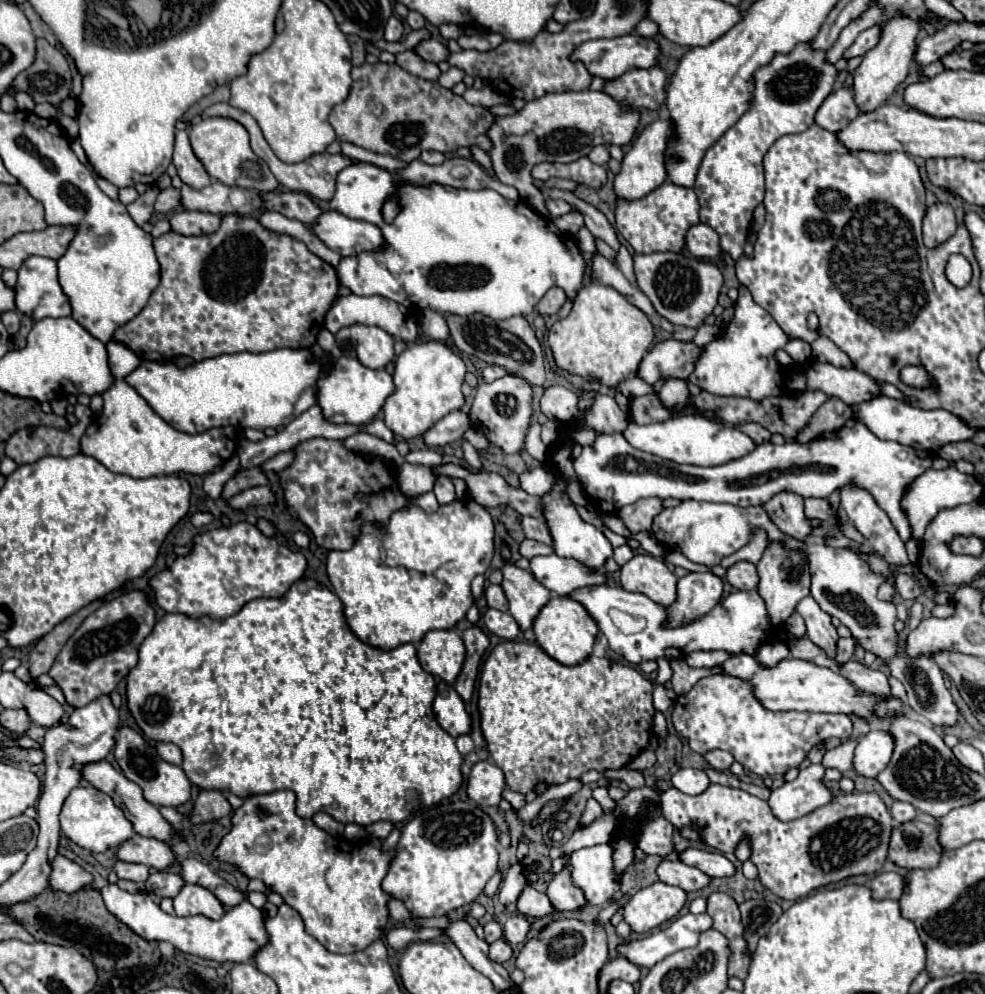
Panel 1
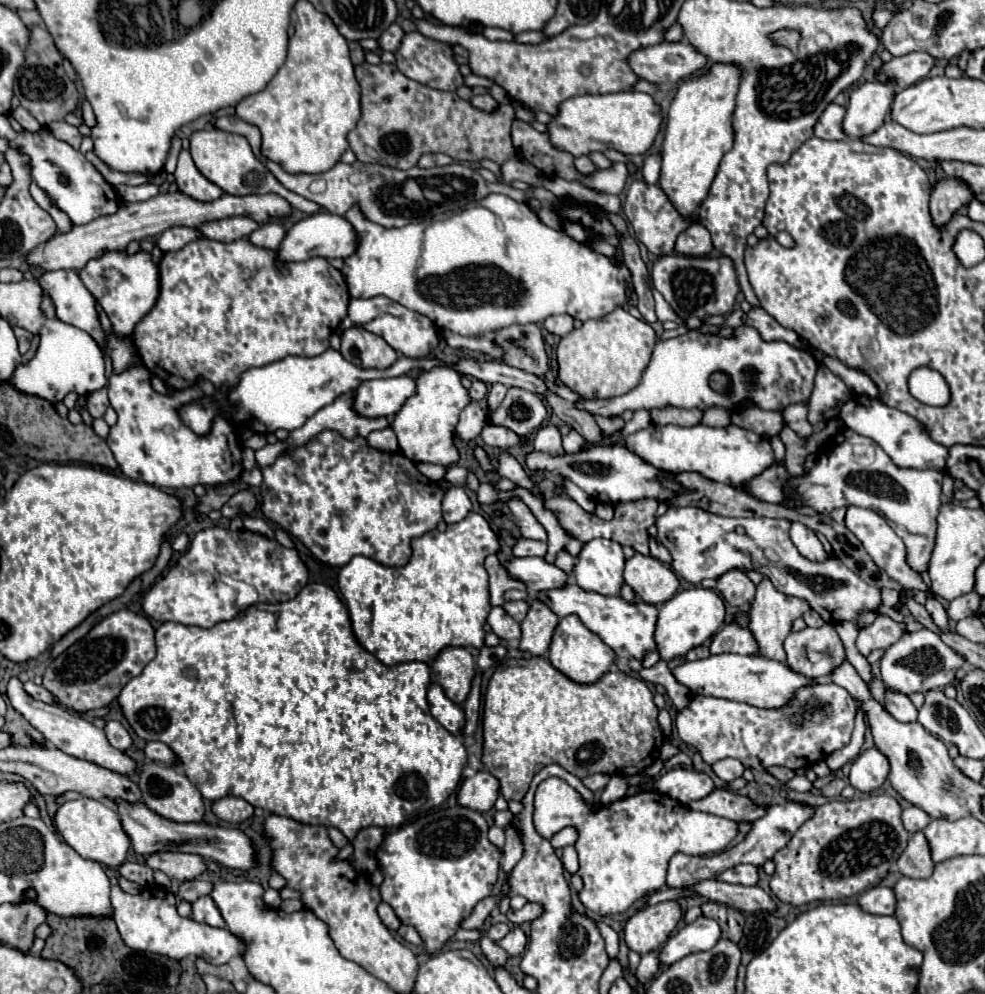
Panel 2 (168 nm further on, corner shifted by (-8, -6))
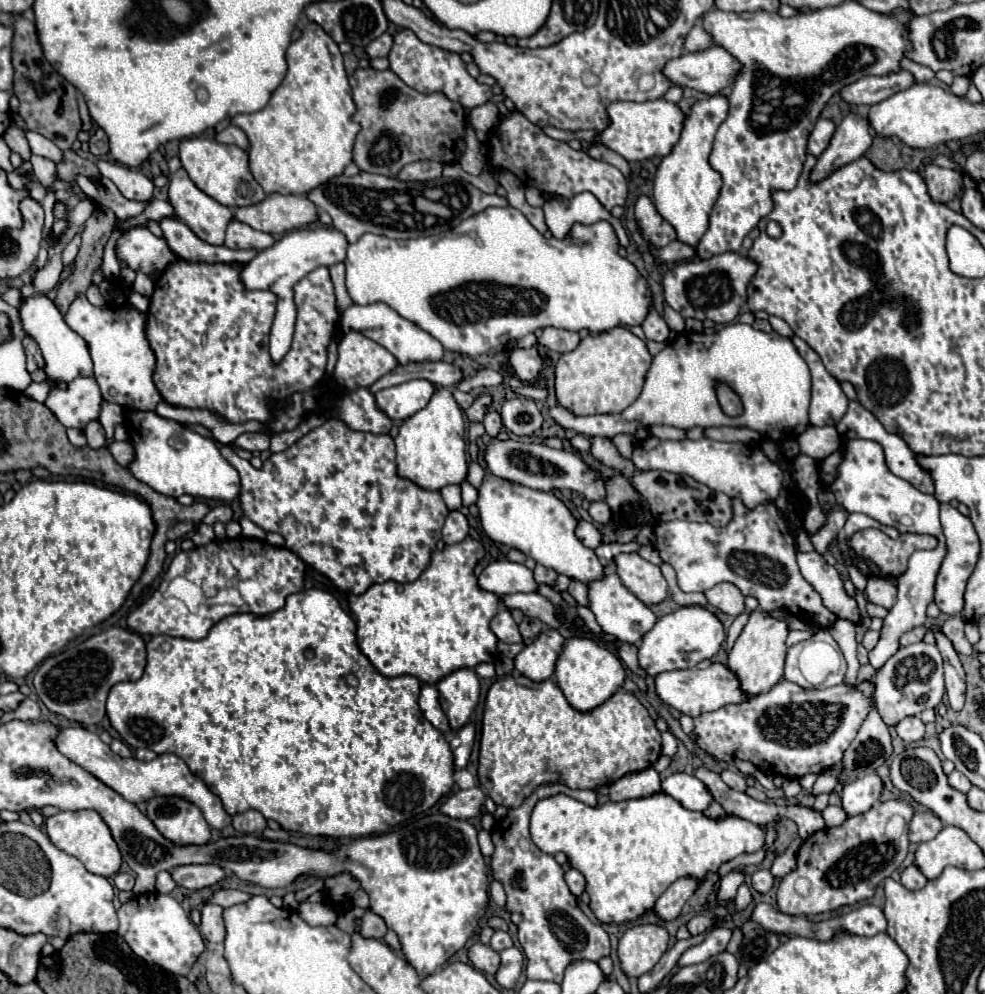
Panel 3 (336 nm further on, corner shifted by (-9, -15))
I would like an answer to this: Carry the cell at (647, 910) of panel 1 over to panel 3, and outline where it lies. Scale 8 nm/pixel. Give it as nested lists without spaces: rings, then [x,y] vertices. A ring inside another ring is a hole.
[[[641,924],[629,928],[619,940],[619,960],[627,976],[649,972],[669,944],[669,932],[661,924]]]

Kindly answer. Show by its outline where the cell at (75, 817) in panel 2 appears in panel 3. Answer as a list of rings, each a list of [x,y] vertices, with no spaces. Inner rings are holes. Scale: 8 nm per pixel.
[[[79,810],[79,812],[59,812],[51,818],[45,820],[47,826],[47,834],[49,840],[63,852],[79,858],[83,862],[83,866],[99,876],[111,878],[119,872],[121,868],[121,852],[111,836],[111,830],[107,828],[107,824],[103,822],[103,818],[97,812],[91,810]]]

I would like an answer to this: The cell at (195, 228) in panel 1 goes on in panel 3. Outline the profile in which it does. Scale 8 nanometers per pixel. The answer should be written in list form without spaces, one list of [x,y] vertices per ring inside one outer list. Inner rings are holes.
[[[231,220],[227,226],[227,234],[225,234],[225,246],[227,248],[235,248],[235,250],[243,250],[243,248],[255,248],[255,250],[265,250],[273,244],[273,236],[253,230],[247,224],[241,224],[237,220]]]

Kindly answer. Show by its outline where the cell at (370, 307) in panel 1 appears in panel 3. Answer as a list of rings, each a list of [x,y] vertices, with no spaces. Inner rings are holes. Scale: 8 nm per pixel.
[[[375,302],[375,304],[367,304],[367,306],[351,304],[341,314],[341,328],[343,328],[343,332],[345,330],[357,330],[357,332],[365,334],[367,338],[379,342],[381,346],[385,346],[397,358],[399,364],[435,362],[435,360],[443,358],[443,346],[441,346],[441,342],[437,342],[431,334],[427,334],[425,330],[421,330],[411,320],[405,320],[403,316],[399,316],[391,306],[387,306],[383,302]]]

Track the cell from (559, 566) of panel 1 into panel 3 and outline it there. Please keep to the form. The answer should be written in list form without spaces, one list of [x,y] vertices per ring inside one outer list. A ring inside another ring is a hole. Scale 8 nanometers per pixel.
[[[509,560],[491,562],[479,576],[479,586],[497,596],[515,592],[537,592],[539,584],[533,572],[525,564],[515,564]]]

